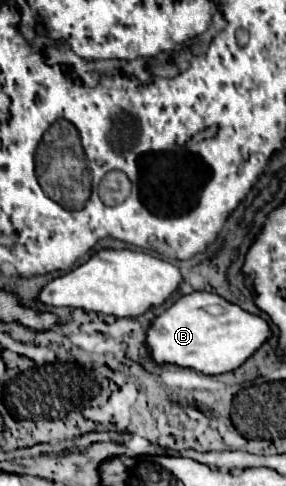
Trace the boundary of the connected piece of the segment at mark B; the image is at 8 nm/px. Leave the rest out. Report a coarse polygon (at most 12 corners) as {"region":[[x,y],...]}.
{"region":[[212,292],[180,296],[152,320],[154,364],[238,368],[268,322]]}

